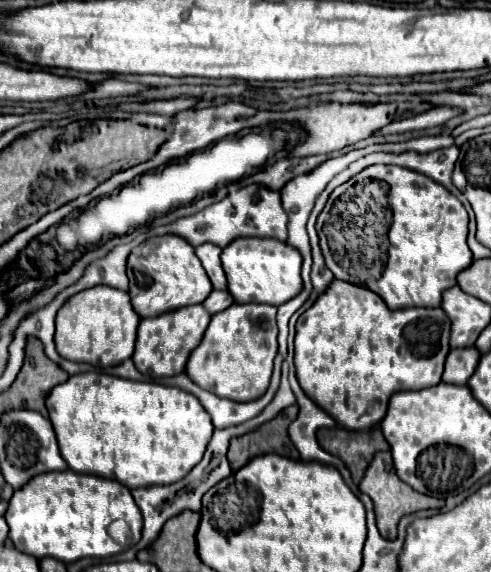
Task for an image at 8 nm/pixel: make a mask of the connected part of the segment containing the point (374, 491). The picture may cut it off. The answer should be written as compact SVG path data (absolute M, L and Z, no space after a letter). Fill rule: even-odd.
M376 452L370 466L366 468L364 472L364 478L360 482L360 490L364 494L368 494L374 502L374 512L376 512L376 526L380 530L380 534L386 538L386 540L394 540L396 538L396 524L398 520L404 516L404 514L410 514L410 512L416 512L416 510L426 510L426 508L442 508L444 506L444 500L438 500L438 498L432 498L432 496L426 496L426 494L420 494L416 490L412 490L408 484L404 484L396 472L394 472L394 464L392 464L392 456L390 452Z

